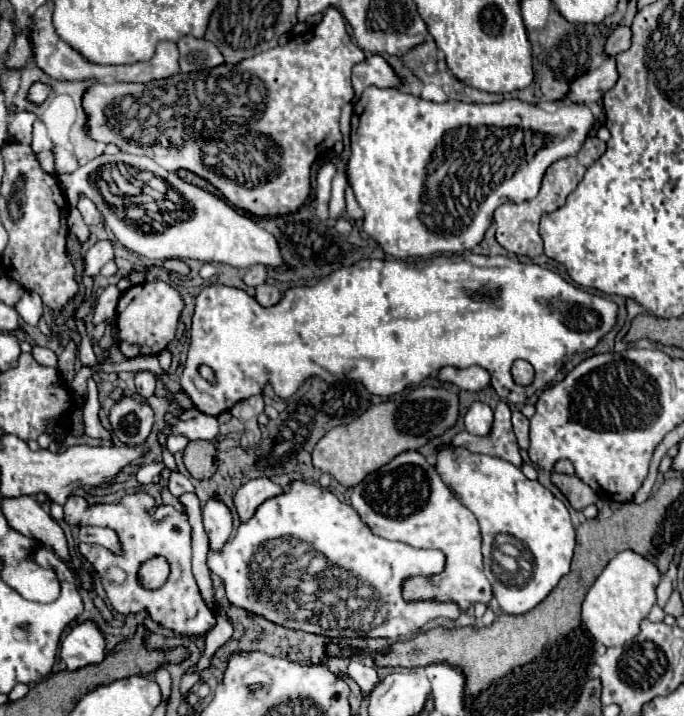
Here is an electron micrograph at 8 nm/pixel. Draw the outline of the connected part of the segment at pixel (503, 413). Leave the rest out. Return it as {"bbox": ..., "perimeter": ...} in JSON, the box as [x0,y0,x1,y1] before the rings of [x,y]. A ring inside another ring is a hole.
{"bbox":[450,400,522,468],"perimeter":[[[504,400],[498,402],[494,408],[494,424],[492,424],[492,432],[488,436],[480,438],[480,436],[468,434],[468,432],[460,432],[452,438],[450,448],[466,448],[476,454],[488,454],[488,456],[502,458],[506,462],[512,462],[518,468],[522,466],[520,448],[518,448],[516,436],[512,432],[510,408]]]}

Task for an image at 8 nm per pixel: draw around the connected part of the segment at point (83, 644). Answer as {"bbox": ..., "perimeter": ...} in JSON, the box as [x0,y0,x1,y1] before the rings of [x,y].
{"bbox":[60,622,106,670],"perimeter":[[[94,622],[74,626],[60,644],[60,658],[68,670],[78,670],[88,664],[100,664],[106,654],[106,642]]]}

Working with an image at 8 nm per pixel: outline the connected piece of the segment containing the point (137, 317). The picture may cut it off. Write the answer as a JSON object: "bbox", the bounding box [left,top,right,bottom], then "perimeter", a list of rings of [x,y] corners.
{"bbox":[118,282,184,358],"perimeter":[[[146,282],[146,284],[136,284],[130,290],[126,290],[118,302],[118,338],[120,340],[120,350],[126,358],[134,358],[138,354],[150,354],[150,344],[144,344],[138,338],[148,338],[148,324],[168,324],[168,322],[178,322],[180,312],[184,308],[184,302],[174,286],[168,282]]]}

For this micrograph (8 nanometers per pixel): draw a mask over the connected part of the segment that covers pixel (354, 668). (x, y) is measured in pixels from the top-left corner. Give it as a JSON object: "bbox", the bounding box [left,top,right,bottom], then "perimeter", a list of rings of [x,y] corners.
{"bbox":[348,658,378,694],"perimeter":[[[352,658],[350,666],[348,666],[348,674],[360,684],[362,694],[372,692],[372,688],[378,684],[378,676],[376,676],[376,668],[362,664],[358,658]]]}

